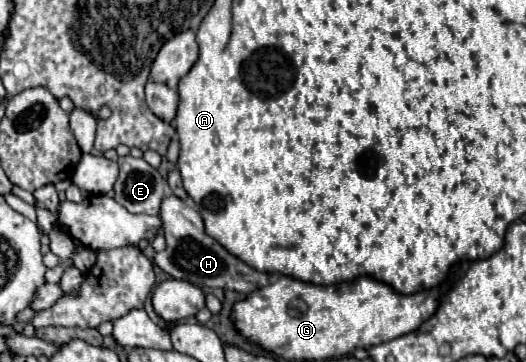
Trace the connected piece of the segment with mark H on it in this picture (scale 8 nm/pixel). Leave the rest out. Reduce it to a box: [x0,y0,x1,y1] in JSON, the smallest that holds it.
[154,194,268,294]

